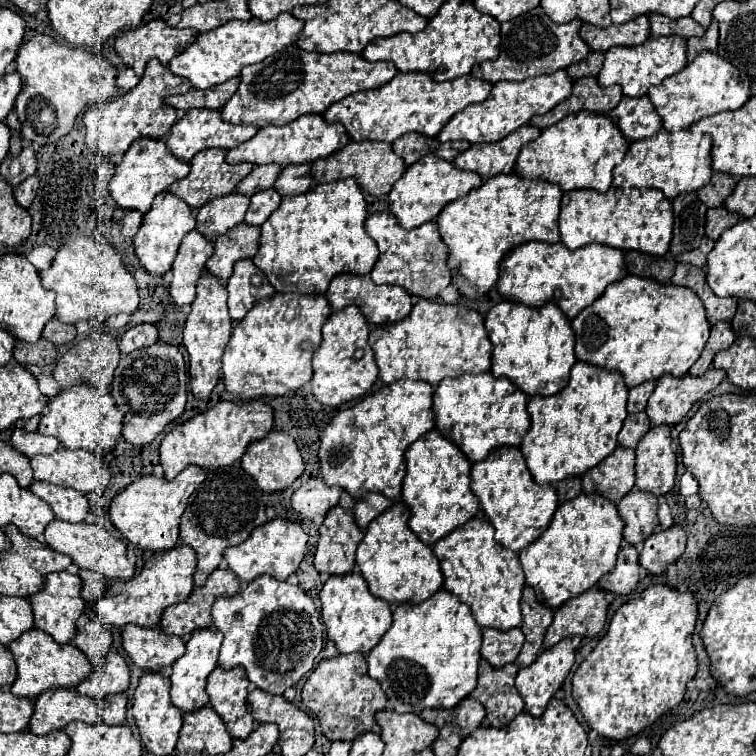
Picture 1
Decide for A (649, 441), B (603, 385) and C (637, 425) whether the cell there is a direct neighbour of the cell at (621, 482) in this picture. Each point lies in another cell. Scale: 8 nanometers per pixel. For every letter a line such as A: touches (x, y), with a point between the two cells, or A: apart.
A: touches (634, 468)
B: touches (600, 463)
C: touches (626, 446)

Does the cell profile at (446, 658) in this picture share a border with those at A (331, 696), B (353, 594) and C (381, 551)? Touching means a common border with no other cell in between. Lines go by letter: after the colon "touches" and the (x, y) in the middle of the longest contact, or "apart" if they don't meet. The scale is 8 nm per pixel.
A: touches (375, 679)
B: touches (384, 633)
C: touches (421, 602)

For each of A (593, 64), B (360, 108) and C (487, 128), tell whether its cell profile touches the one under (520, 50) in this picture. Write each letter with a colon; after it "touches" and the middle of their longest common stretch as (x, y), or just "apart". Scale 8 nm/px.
A: touches (577, 62)
B: touches (480, 78)
C: touches (528, 77)

